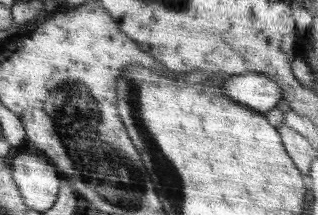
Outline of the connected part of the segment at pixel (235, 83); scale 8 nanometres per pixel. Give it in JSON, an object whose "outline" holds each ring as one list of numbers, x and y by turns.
{"outline":[[258,72,229,77,220,89,230,100,262,113,276,107,284,94,282,85]]}

